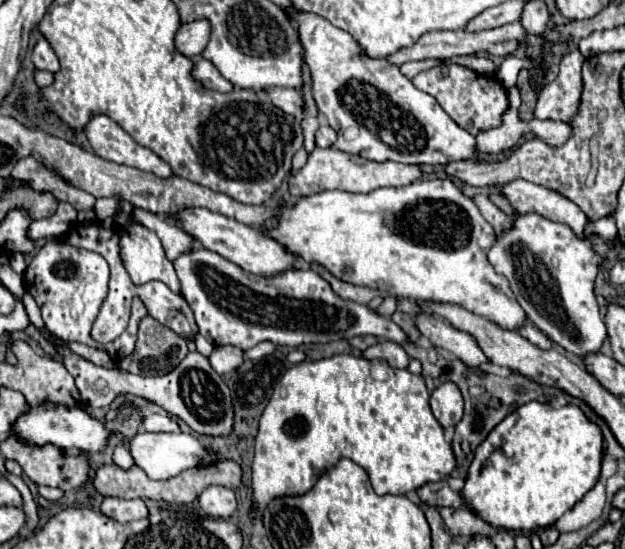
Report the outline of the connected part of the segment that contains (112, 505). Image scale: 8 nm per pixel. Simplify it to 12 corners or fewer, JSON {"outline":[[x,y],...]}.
{"outline":[[105,498],[101,512],[117,522],[147,516],[143,500]]}

